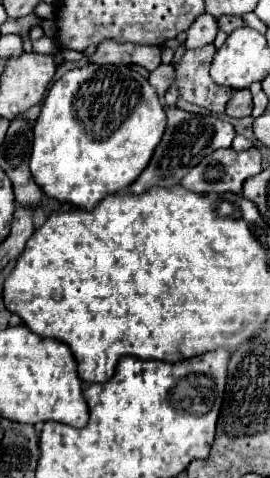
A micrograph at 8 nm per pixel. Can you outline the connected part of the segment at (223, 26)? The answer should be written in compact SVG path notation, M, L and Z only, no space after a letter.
M220 16L220 18L218 18L218 26L220 26L220 30L224 30L226 34L230 34L232 30L244 26L244 22L242 22L242 18L238 18L238 16Z

